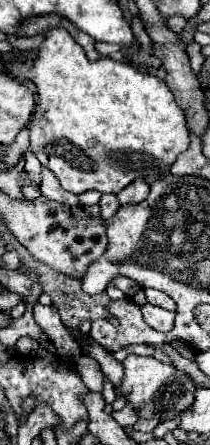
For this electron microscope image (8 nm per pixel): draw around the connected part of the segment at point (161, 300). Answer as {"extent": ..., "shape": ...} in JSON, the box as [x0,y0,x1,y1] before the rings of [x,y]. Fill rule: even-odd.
{"extent":[144,289,176,311],"shape":[[[144,289],[144,293],[146,293],[148,303],[158,305],[158,307],[162,307],[162,309],[166,309],[166,311],[176,311],[176,303],[174,303],[166,293],[160,293],[160,291],[156,291],[156,289]]]}

